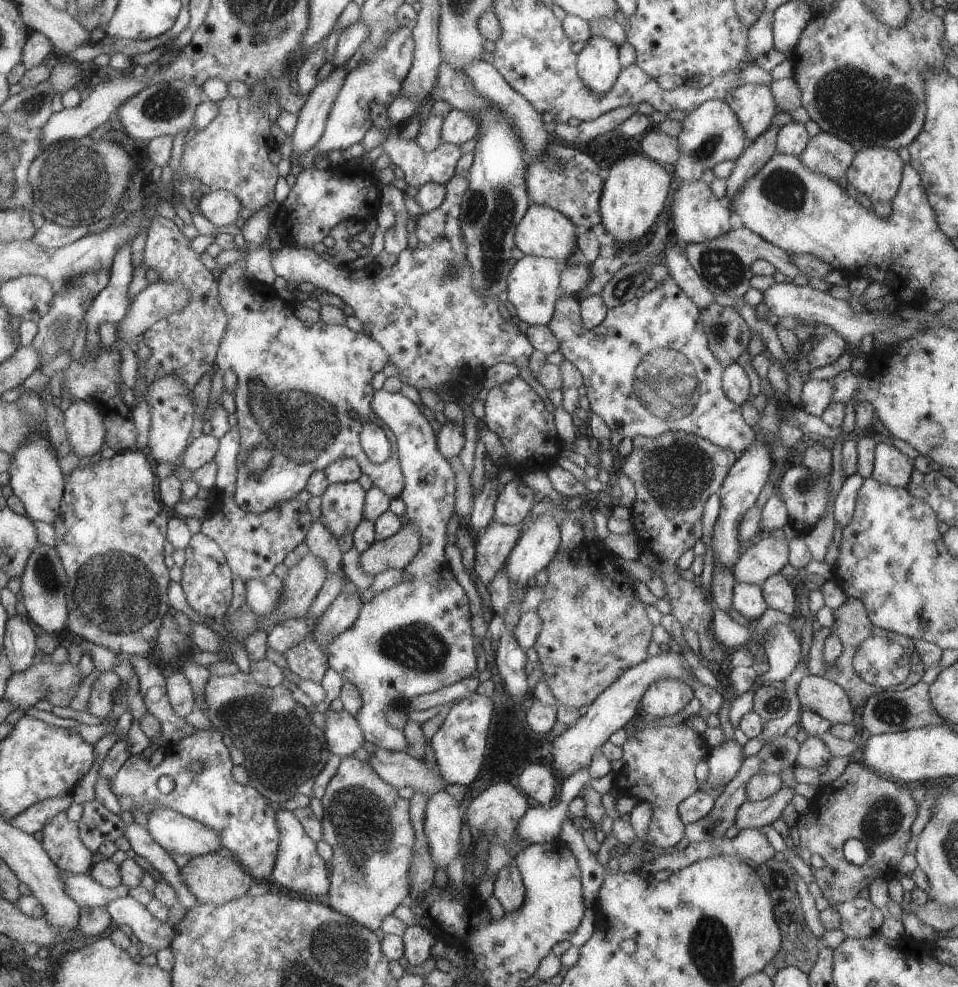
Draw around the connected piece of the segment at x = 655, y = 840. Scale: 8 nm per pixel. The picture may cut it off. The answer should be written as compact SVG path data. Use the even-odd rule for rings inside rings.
M639 715L631 724L637 725L637 732L626 738L622 744L623 766L614 774L612 788L622 796L635 798L637 803L646 803L651 806L651 822L645 834L645 847L654 851L674 850L675 844L684 837L684 824L677 816L677 806L684 798L698 789L699 783L695 780L694 768L697 762L703 762L709 754L709 746L702 734L689 730L683 723L674 726L659 726L654 719Z

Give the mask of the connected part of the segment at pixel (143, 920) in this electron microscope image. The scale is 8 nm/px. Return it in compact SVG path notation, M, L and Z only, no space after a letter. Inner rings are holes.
M131 894L109 902L106 909L117 926L123 924L129 926L134 942L145 944L151 950L160 950L169 946L172 939L171 925L151 916L147 908L137 902Z

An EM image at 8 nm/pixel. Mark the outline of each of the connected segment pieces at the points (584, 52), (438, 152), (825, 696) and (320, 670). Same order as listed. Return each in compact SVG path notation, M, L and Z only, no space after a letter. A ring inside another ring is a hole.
M603 36L589 37L576 54L576 72L581 82L595 94L611 90L621 68L617 46Z
M383 104L371 106L370 117L371 122L373 122L373 127L381 130L385 134L385 138L383 138L383 142L380 144L381 150L389 156L390 162L393 162L395 166L399 166L403 172L401 186L413 186L417 189L418 186L426 182L444 185L447 184L447 180L451 180L451 176L455 174L455 164L457 164L457 160L461 156L459 146L440 142L431 152L423 152L415 139L409 140L409 138L401 138L399 136L400 130L408 123L407 121L399 123L397 134L392 133L392 121L387 118L387 107L383 106Z
M806 673L797 685L796 695L801 708L812 710L815 714L827 719L829 722L843 724L851 724L853 722L854 710L849 704L847 695L840 686L833 684L833 682L826 678Z
M311 631L305 638L301 638L299 644L285 650L282 656L287 668L301 680L320 683L323 674L329 668L327 655L323 654L319 646L313 642Z

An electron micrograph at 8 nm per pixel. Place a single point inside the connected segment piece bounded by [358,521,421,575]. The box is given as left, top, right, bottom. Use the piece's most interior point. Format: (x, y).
(399, 549)

